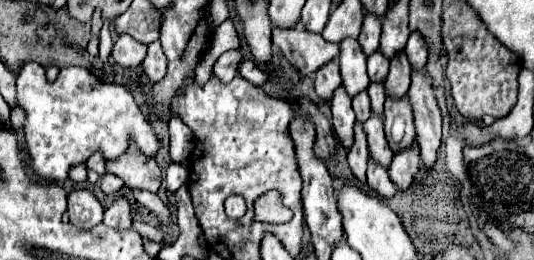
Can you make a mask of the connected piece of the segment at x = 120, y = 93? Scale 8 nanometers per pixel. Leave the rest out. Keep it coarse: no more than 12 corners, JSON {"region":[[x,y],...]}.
{"region":[[24,63],[16,105],[38,183],[134,141],[158,151],[132,93],[84,67]]}

